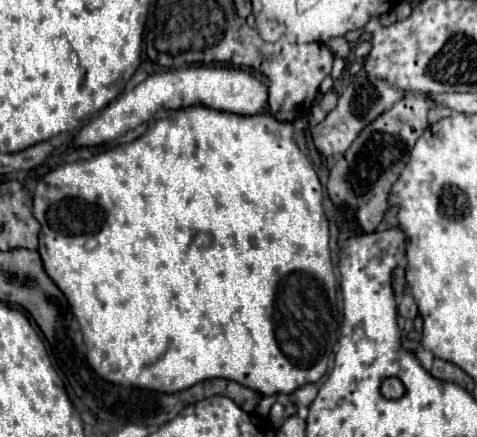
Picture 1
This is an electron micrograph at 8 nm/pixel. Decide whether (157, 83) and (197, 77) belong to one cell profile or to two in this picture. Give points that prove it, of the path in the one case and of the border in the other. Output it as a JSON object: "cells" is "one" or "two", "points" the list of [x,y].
{"cells":"one","points":[[177,74]]}

